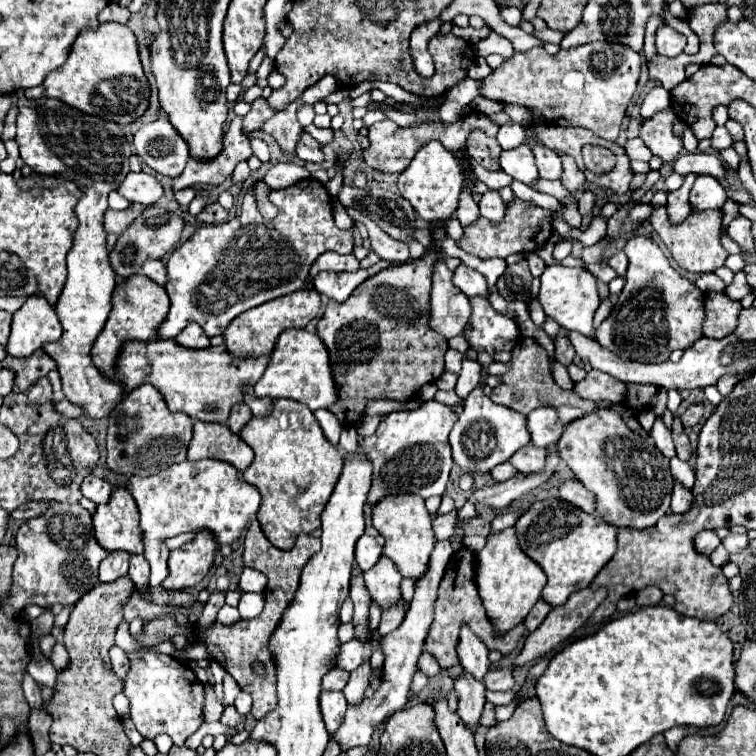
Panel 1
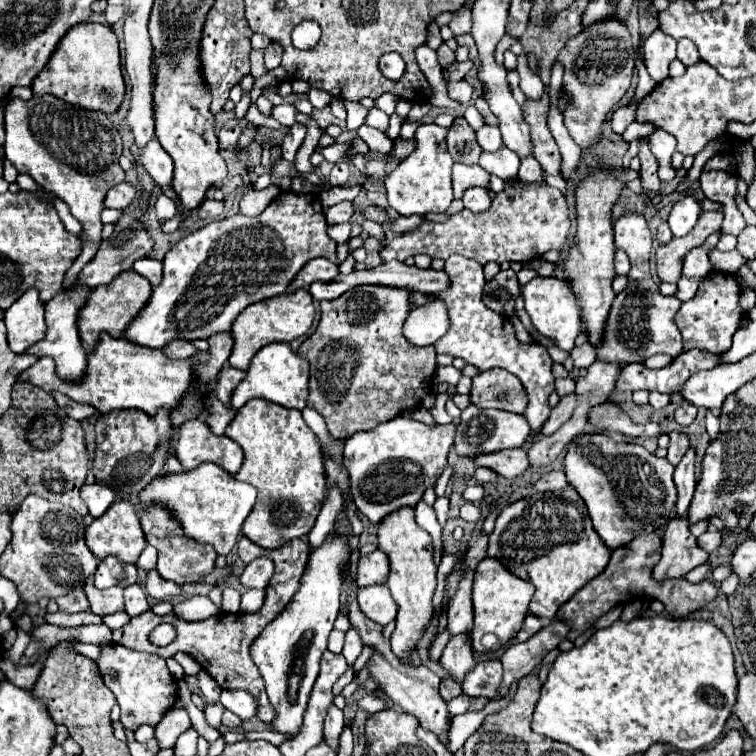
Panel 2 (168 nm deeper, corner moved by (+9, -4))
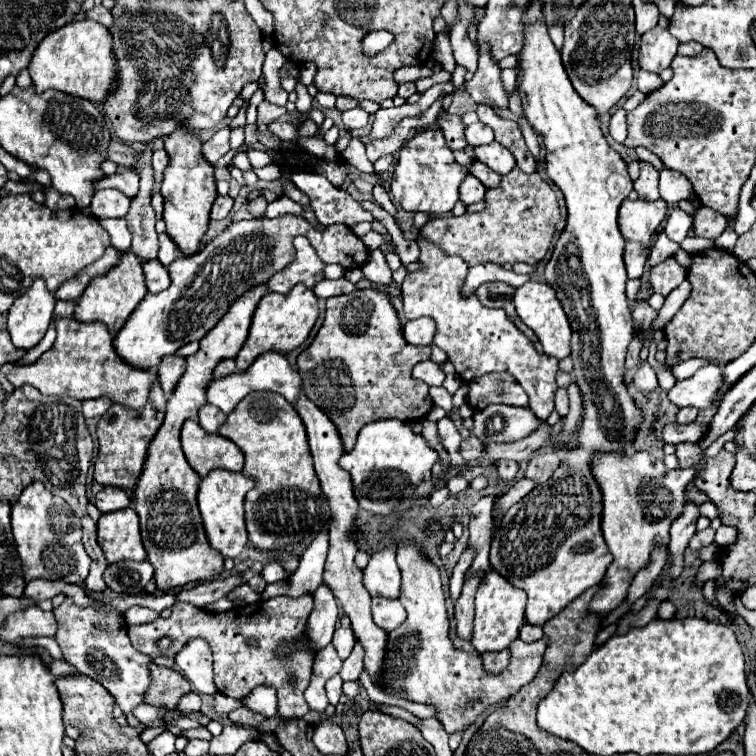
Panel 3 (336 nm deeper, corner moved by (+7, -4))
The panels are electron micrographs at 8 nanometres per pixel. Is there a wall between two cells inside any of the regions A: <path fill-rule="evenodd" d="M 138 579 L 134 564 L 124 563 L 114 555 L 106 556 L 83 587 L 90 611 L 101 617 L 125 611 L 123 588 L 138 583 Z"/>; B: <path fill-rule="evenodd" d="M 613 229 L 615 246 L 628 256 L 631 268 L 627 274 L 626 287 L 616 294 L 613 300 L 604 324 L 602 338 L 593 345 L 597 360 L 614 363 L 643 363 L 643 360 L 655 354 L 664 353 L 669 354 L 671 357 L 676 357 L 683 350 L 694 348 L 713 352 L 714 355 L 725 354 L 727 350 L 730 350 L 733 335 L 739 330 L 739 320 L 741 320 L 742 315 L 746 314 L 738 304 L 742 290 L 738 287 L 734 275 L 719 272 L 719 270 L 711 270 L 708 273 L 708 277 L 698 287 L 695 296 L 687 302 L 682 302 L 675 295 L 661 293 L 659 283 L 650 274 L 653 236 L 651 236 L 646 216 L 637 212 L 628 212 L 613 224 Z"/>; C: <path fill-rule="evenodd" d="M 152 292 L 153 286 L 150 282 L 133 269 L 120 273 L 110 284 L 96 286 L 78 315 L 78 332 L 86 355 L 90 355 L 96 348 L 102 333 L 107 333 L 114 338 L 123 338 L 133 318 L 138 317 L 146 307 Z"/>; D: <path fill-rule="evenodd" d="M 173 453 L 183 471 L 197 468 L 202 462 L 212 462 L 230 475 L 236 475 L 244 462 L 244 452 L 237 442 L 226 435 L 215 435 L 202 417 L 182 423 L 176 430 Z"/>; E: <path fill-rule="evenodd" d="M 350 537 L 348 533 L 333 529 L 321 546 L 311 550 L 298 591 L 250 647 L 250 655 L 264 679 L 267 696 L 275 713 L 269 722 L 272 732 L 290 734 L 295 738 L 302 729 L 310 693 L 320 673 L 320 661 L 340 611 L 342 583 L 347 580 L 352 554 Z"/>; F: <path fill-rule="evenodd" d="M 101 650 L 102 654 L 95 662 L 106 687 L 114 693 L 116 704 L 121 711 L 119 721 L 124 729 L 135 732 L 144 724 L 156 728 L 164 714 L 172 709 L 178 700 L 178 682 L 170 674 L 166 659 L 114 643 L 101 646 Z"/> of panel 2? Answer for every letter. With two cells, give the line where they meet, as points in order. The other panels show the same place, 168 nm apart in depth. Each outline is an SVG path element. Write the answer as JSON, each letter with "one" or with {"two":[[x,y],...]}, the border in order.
{"A":{"two":[[93,576],[92,583],[99,589],[113,586],[120,586],[122,588]]},"B":{"two":[[682,302],[675,312],[674,323],[682,338],[683,349]]},"C":"one","D":"one","E":"one","F":"one"}

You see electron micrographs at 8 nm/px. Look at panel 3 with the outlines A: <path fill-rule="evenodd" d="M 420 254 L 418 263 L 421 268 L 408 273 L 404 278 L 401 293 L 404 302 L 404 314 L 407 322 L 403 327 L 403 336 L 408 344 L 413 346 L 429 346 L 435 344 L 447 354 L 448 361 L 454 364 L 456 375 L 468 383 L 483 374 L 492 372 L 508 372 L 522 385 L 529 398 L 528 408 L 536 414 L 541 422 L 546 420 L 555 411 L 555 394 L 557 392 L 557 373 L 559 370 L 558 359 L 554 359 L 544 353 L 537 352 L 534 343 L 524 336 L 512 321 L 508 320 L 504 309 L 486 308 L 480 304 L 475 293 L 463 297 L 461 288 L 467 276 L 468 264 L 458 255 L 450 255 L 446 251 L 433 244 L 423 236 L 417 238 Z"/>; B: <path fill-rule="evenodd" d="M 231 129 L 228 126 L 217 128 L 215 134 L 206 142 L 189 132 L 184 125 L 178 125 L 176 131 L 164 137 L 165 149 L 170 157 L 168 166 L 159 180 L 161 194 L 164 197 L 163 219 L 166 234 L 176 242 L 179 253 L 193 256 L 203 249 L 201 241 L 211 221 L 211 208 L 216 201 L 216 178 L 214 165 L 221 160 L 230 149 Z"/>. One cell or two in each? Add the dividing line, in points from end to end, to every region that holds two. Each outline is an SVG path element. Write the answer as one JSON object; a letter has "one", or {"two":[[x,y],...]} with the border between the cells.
{"A":{"two":[[407,320],[420,316],[430,318],[435,324],[433,342]]},"B":{"two":[[202,143],[201,155],[213,165]]}}

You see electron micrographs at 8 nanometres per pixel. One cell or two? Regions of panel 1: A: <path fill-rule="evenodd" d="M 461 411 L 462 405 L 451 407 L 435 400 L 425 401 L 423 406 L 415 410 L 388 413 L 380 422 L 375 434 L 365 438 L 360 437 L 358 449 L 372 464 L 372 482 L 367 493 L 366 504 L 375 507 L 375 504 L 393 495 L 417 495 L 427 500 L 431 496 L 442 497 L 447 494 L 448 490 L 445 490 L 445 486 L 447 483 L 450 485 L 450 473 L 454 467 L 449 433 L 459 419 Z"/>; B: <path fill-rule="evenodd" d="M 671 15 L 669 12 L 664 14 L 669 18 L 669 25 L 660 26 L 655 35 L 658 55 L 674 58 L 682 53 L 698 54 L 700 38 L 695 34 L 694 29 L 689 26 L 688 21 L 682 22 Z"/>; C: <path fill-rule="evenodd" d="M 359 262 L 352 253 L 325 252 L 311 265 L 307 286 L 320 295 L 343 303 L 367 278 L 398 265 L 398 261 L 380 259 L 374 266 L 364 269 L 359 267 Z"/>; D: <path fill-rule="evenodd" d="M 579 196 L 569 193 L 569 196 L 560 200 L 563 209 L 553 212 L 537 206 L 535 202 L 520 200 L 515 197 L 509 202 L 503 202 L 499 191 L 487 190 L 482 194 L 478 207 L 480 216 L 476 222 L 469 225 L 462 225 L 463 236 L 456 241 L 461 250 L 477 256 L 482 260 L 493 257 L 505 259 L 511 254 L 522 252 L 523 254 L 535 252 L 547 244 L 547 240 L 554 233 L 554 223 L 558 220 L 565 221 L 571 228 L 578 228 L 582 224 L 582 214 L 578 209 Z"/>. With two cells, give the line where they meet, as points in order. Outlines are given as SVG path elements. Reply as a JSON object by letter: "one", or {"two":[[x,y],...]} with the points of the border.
{"A":"one","B":{"two":[[667,25],[670,25],[684,37],[684,52]]},"C":{"two":[[359,269],[354,271],[324,270],[319,271],[312,278],[308,279]]},"D":{"two":[[506,203],[504,216],[498,221],[480,216]]}}

